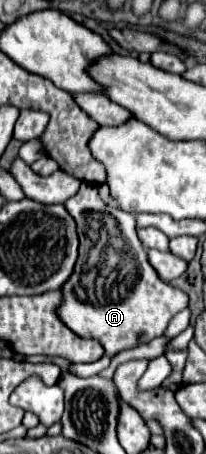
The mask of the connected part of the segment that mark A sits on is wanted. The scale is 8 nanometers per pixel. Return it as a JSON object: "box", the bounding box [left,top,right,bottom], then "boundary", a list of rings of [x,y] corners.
{"box":[59,183,189,357],"boundary":[[[81,183],[81,189],[75,197],[65,203],[67,211],[77,221],[79,233],[79,259],[75,265],[73,275],[63,285],[63,303],[59,307],[59,319],[79,337],[95,339],[103,345],[105,355],[113,357],[119,351],[133,349],[141,343],[149,343],[155,337],[161,337],[171,317],[175,317],[181,309],[189,305],[189,297],[185,291],[171,287],[151,267],[147,261],[147,251],[137,235],[137,221],[133,213],[125,213],[119,207],[109,207],[101,201],[97,193],[97,185]]]}

